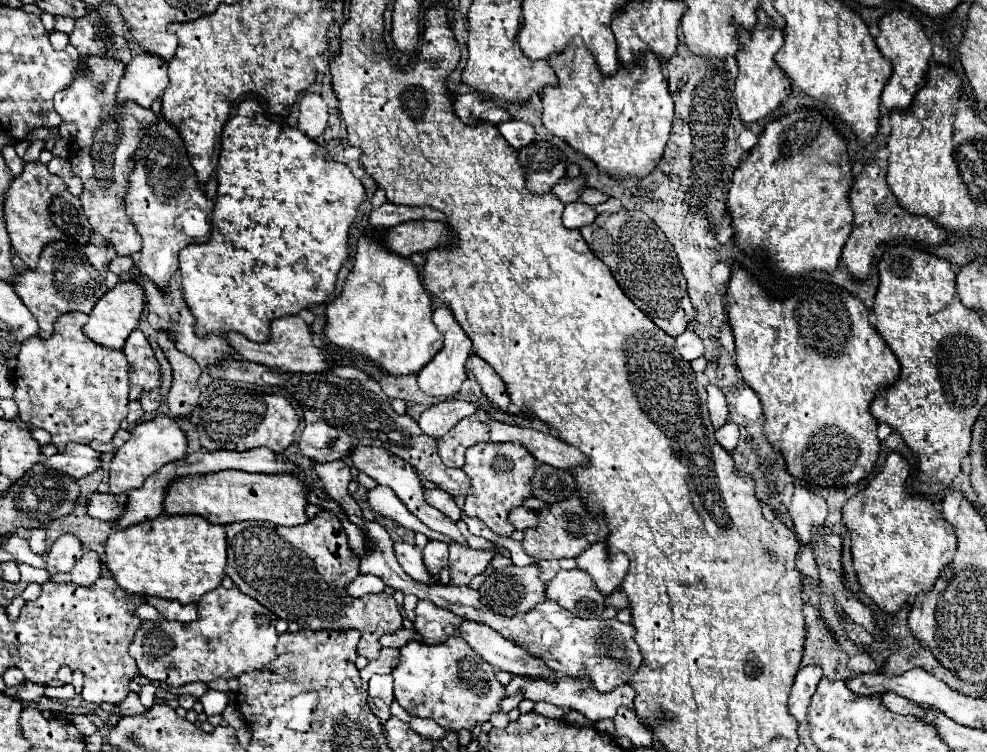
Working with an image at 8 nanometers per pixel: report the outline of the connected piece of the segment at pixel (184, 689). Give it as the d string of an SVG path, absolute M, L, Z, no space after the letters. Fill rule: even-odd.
M195 682L195 684L185 684L185 686L169 686L169 692L171 694L191 694L191 696L195 696L195 698L201 698L203 694L205 694L205 690L207 690L207 684L201 684L201 682Z

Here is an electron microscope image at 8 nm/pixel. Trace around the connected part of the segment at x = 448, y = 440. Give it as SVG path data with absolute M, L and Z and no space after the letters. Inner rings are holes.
M467 416L459 424L455 424L455 428L451 428L445 436L437 438L437 450L447 466L463 468L465 450L473 444L487 440L489 440L489 430L485 428L485 424L481 424L477 416Z

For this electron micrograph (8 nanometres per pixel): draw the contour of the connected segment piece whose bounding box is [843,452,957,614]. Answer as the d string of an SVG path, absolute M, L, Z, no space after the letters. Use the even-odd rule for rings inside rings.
M893 452L883 470L869 482L867 488L857 492L853 498L847 500L843 506L843 524L851 536L851 556L853 568L857 574L857 582L861 590L887 614L897 614L903 604L919 594L927 594L933 590L933 582L937 582L941 570L953 560L957 538L949 524L943 524L943 518L933 502L913 498L905 492L907 480L907 462L901 454Z

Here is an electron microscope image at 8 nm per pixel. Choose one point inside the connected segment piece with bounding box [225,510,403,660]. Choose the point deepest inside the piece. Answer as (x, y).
(300, 573)

